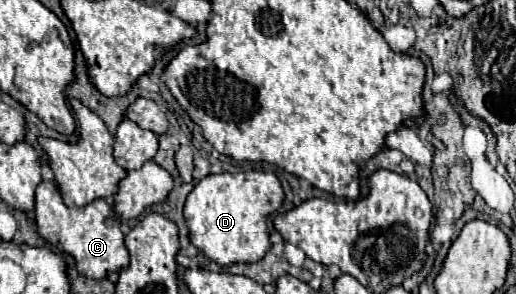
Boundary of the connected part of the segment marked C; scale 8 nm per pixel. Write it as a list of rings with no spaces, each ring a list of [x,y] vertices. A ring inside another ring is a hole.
[[[41,182],[35,190],[35,224],[37,232],[47,242],[75,258],[77,270],[83,276],[105,278],[129,266],[129,250],[125,250],[125,234],[121,232],[119,216],[113,210],[113,204],[109,204],[105,198],[83,208],[69,208],[65,206],[61,190],[55,182]]]

